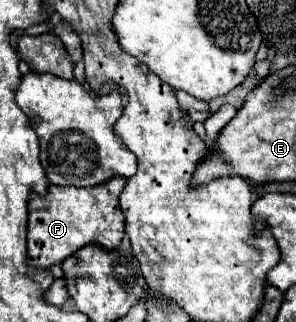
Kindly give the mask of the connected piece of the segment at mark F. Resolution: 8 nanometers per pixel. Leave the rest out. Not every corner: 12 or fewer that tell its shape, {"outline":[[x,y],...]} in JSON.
{"outline":[[126,179],[28,199],[30,267],[126,235]]}

